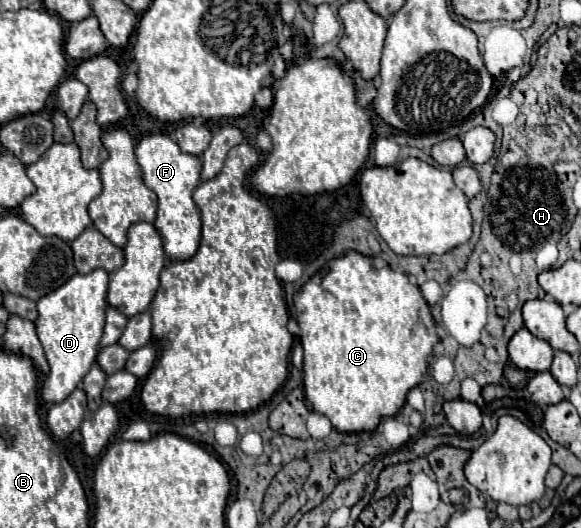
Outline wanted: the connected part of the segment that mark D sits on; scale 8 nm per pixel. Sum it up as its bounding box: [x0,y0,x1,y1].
[38,269,110,403]

